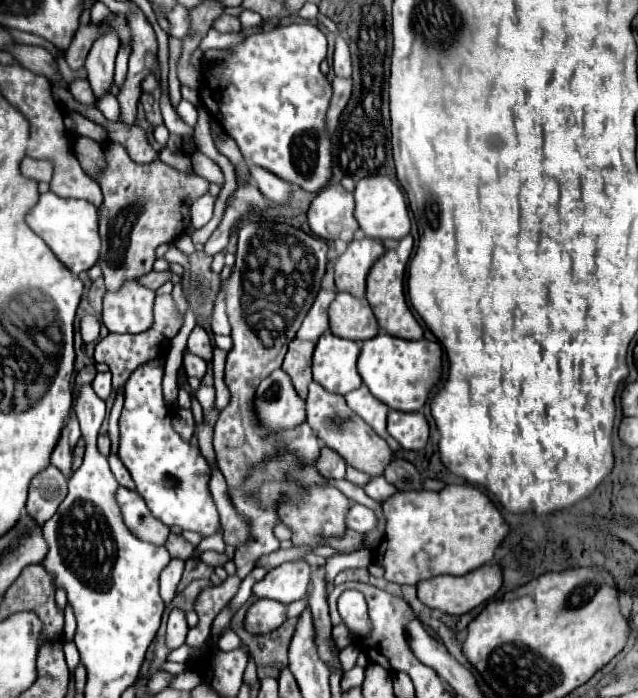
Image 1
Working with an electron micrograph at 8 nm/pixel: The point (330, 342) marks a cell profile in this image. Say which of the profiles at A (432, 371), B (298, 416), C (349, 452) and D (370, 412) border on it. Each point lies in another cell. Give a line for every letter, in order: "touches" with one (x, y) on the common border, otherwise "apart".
A: touches (357, 366)
B: apart
C: touches (327, 389)
D: touches (353, 389)

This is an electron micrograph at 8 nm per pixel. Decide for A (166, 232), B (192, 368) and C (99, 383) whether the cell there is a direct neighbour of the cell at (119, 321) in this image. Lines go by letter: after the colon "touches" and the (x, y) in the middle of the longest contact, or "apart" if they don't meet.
A: touches (122, 285)
B: apart
C: apart

